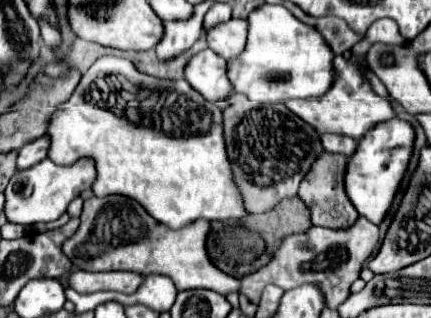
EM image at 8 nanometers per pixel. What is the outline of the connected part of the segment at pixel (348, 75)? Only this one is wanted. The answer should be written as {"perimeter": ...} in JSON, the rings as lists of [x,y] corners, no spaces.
{"perimeter":[[[337,55],[333,60],[335,71],[333,85],[329,87],[329,91],[325,95],[311,97],[311,99],[289,99],[289,101],[285,101],[285,105],[295,115],[299,115],[305,123],[315,127],[317,133],[339,133],[339,135],[349,135],[353,139],[361,139],[361,135],[365,135],[365,131],[369,131],[373,125],[377,125],[385,119],[393,119],[395,113],[393,113],[389,99],[383,99],[371,91],[369,83],[365,81],[365,77],[361,73],[359,63],[365,63],[365,55],[349,59]]]}

